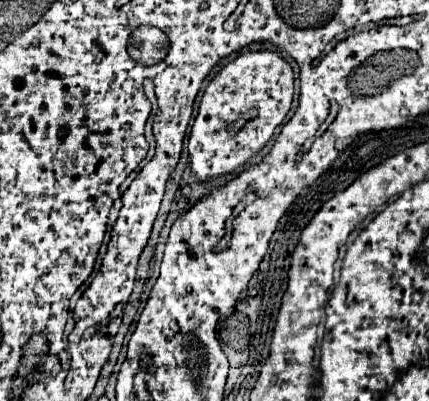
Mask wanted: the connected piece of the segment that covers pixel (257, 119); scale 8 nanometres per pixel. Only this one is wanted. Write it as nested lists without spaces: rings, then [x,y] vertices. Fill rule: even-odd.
[[[246,52],[226,64],[204,90],[198,116],[194,120],[188,154],[192,174],[208,182],[226,172],[234,172],[252,160],[272,138],[290,110],[294,92],[294,72],[276,52]]]

